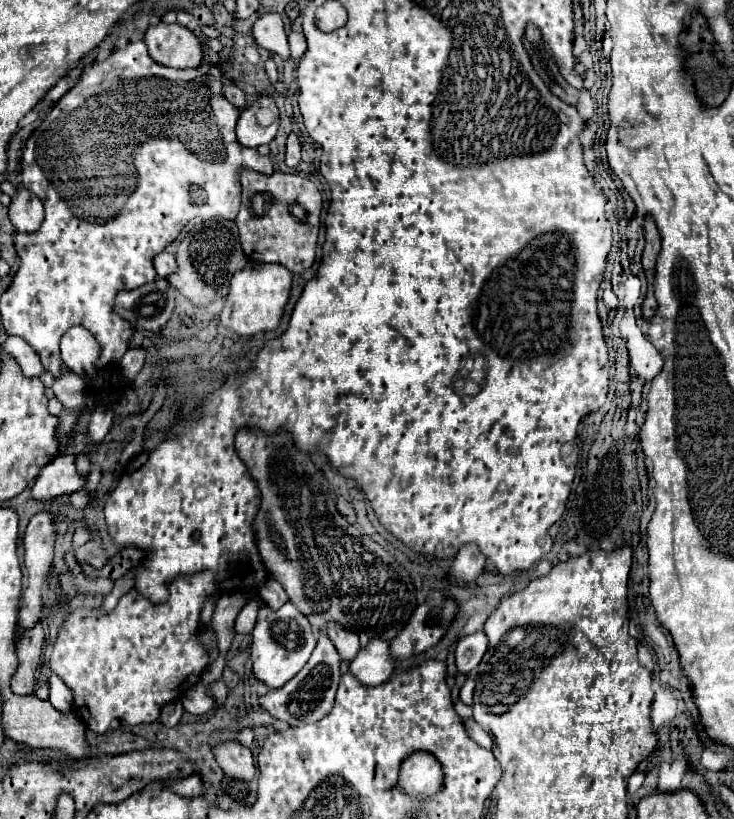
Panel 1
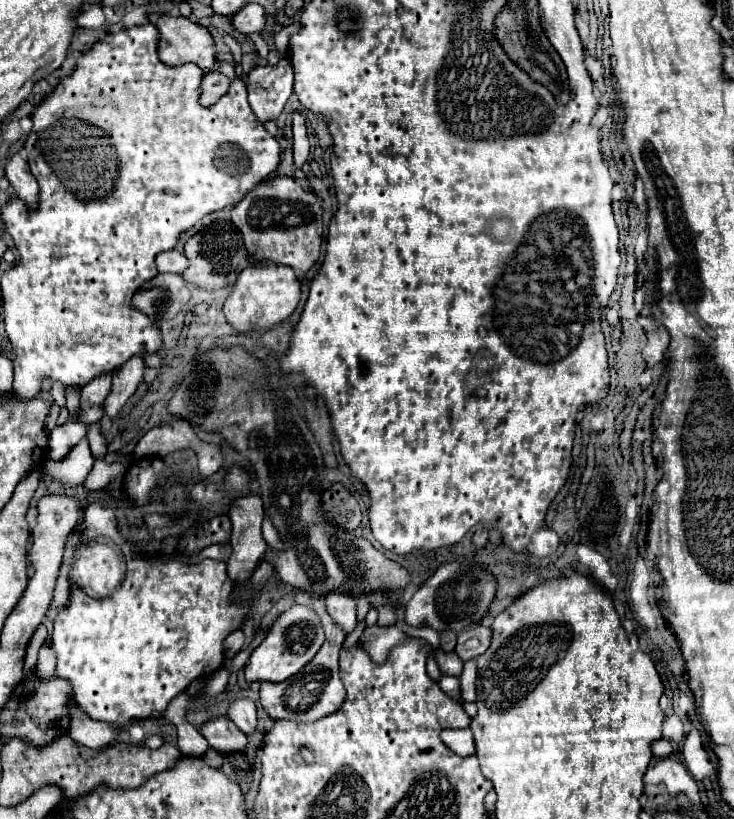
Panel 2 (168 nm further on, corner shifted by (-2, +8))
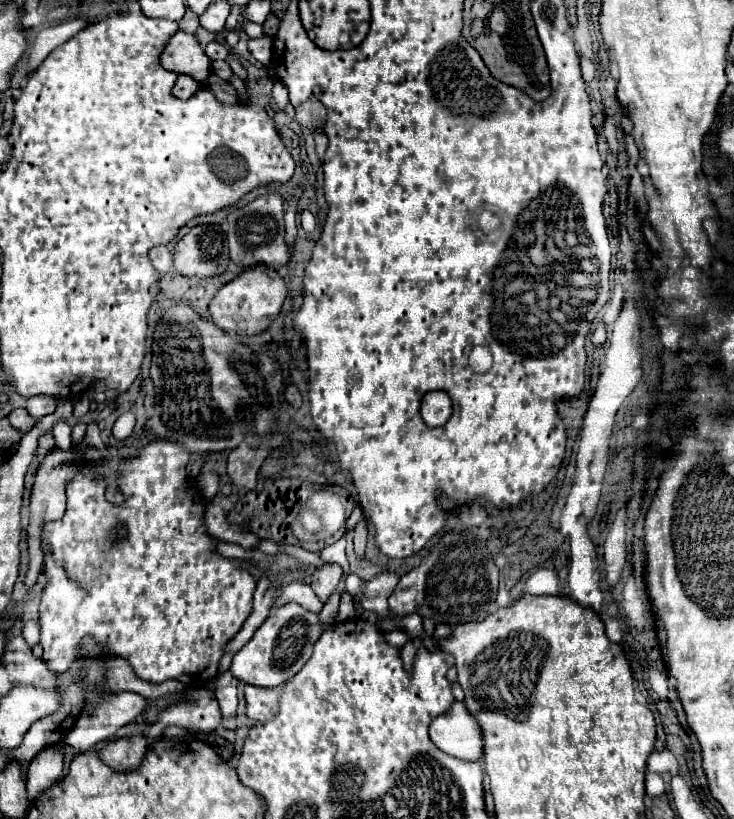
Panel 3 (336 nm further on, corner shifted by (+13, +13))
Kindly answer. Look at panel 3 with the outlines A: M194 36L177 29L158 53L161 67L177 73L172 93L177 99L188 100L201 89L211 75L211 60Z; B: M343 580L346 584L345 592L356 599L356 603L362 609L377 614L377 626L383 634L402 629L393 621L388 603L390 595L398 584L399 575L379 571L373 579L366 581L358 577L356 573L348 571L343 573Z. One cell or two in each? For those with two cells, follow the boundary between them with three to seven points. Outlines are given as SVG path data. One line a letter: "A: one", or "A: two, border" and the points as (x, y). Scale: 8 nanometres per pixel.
A: two, border (177, 75), (180, 73), (188, 74), (201, 84)
B: one

